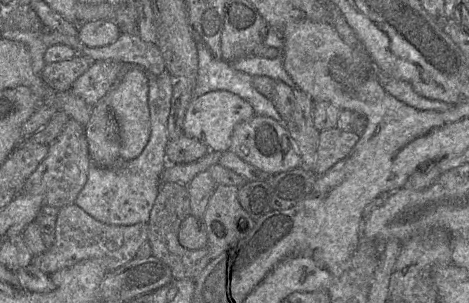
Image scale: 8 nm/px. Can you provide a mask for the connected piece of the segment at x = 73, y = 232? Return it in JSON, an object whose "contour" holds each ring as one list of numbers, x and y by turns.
{"contour":[[71,203,58,209,53,234,54,243,51,248,34,256,30,262,41,272,51,275,57,270,71,267,87,259,97,260,109,271,135,257,139,247,147,240,148,224,144,222,132,225,105,224,88,215,80,206]]}

